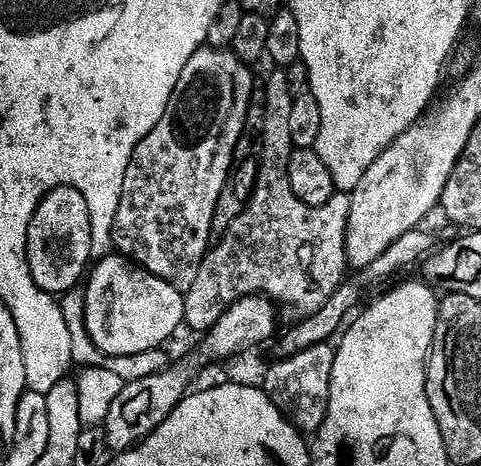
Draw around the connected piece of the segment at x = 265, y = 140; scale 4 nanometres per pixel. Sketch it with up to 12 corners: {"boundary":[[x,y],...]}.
{"boundary":[[289,73],[265,84],[249,204],[184,293],[208,332],[267,296],[302,317],[347,279],[349,196],[295,198]]}

